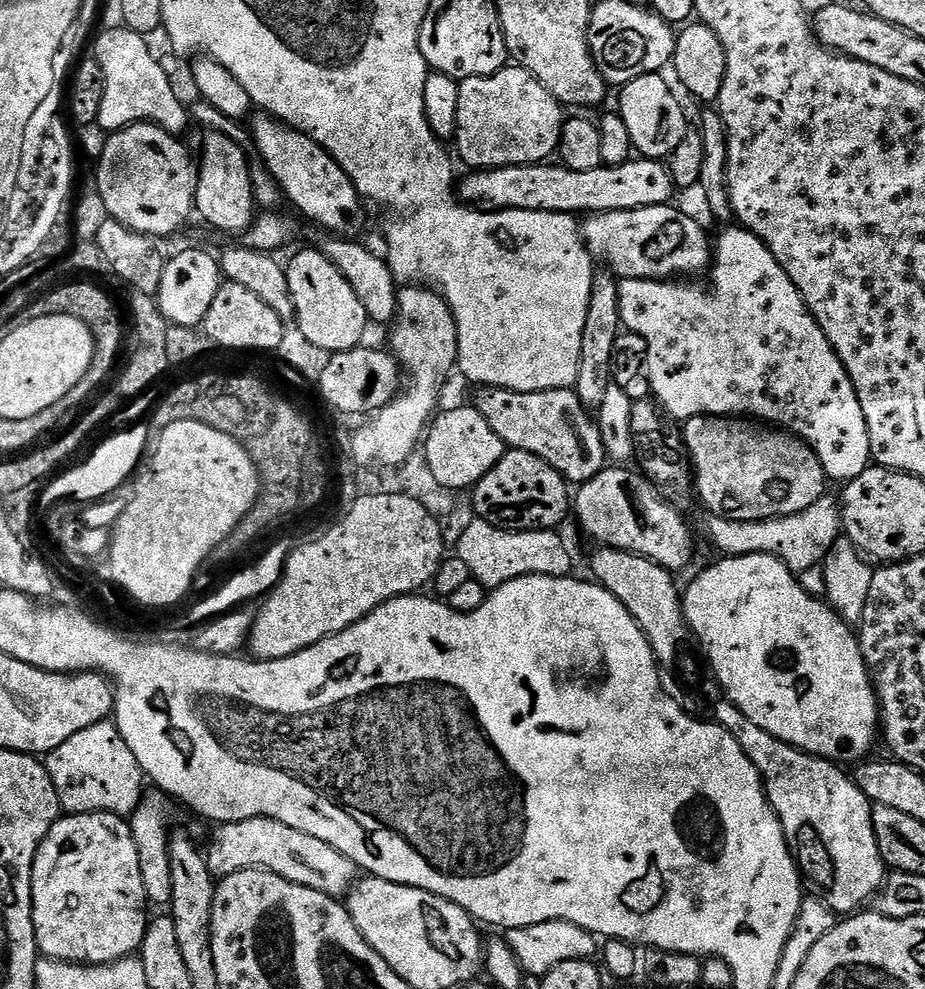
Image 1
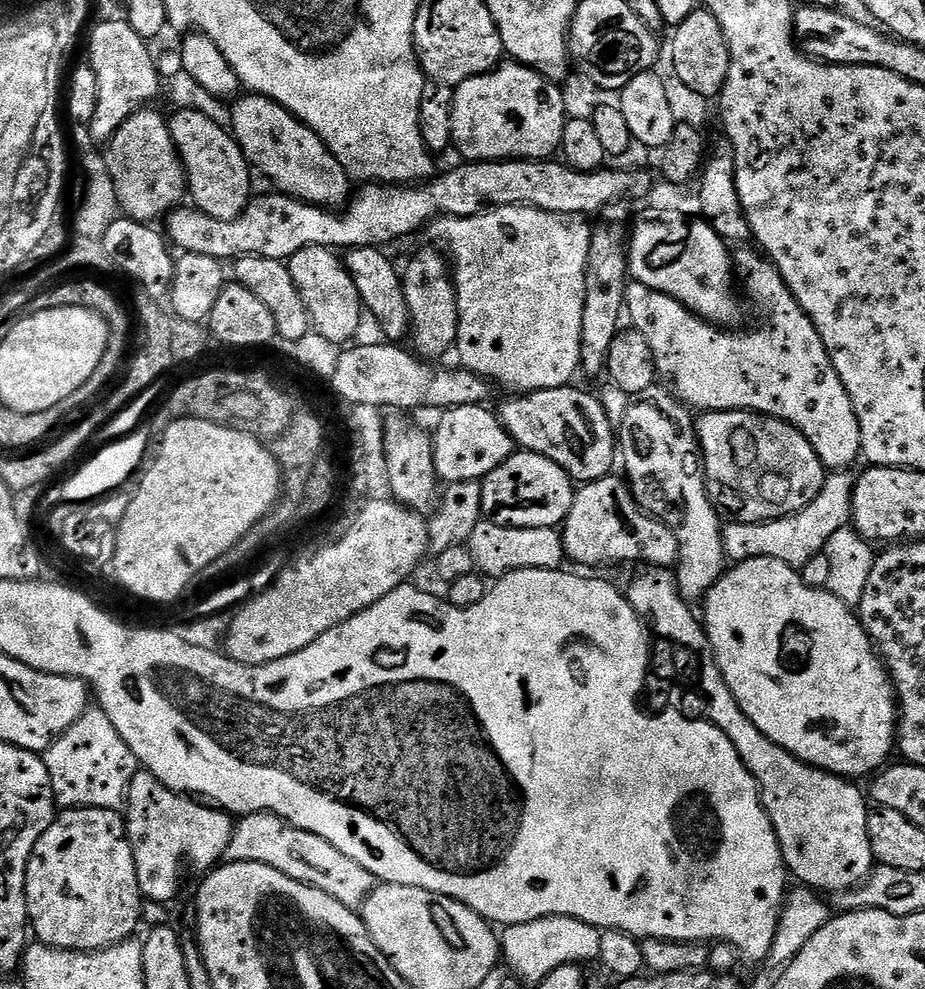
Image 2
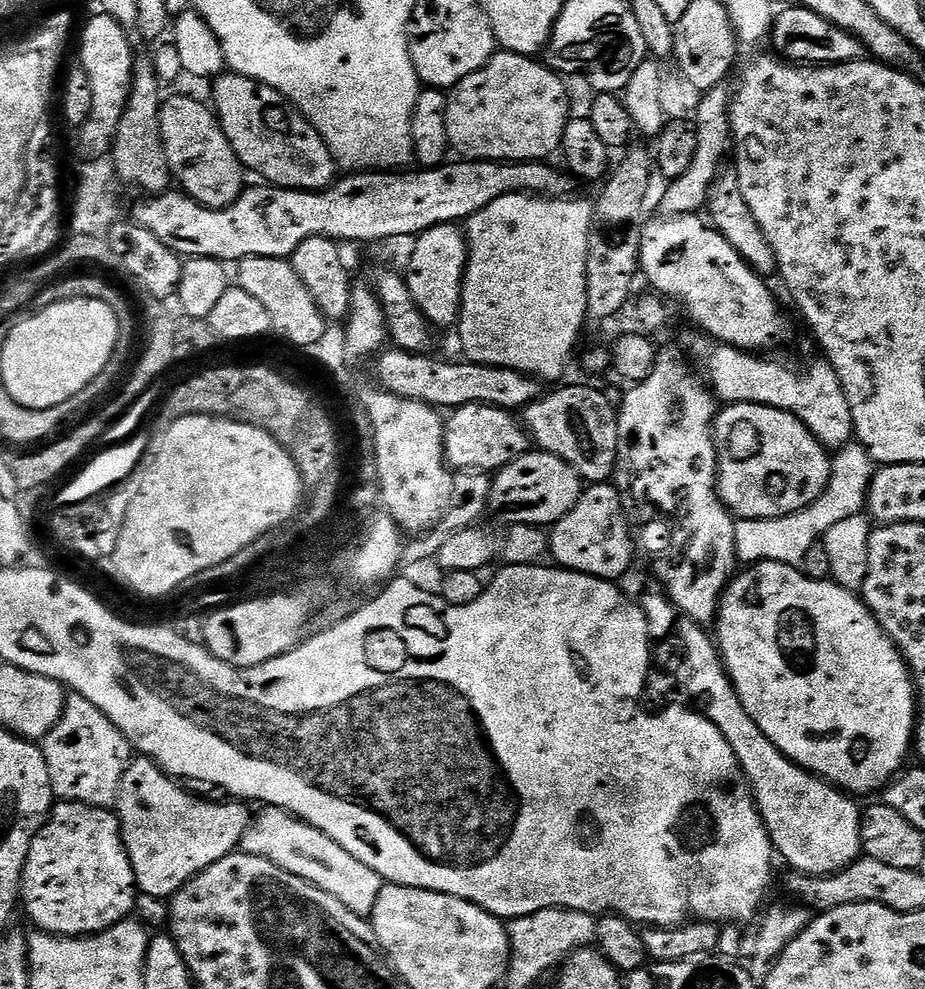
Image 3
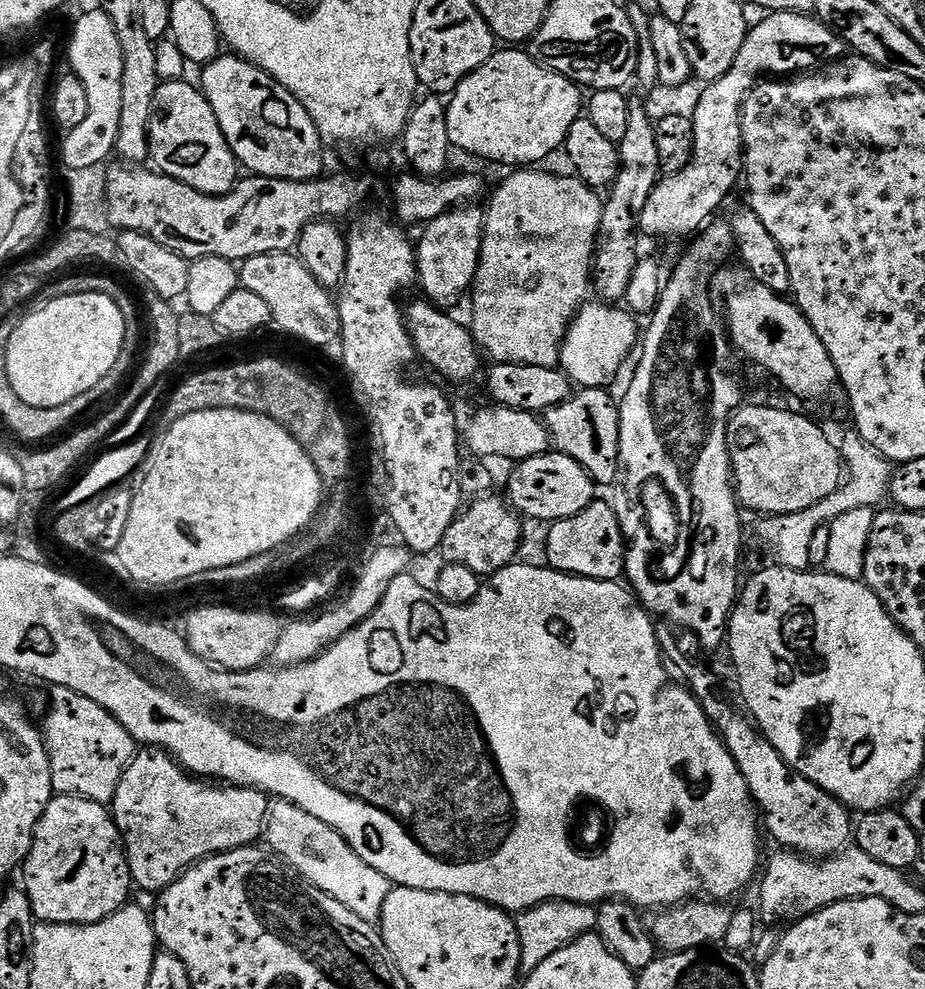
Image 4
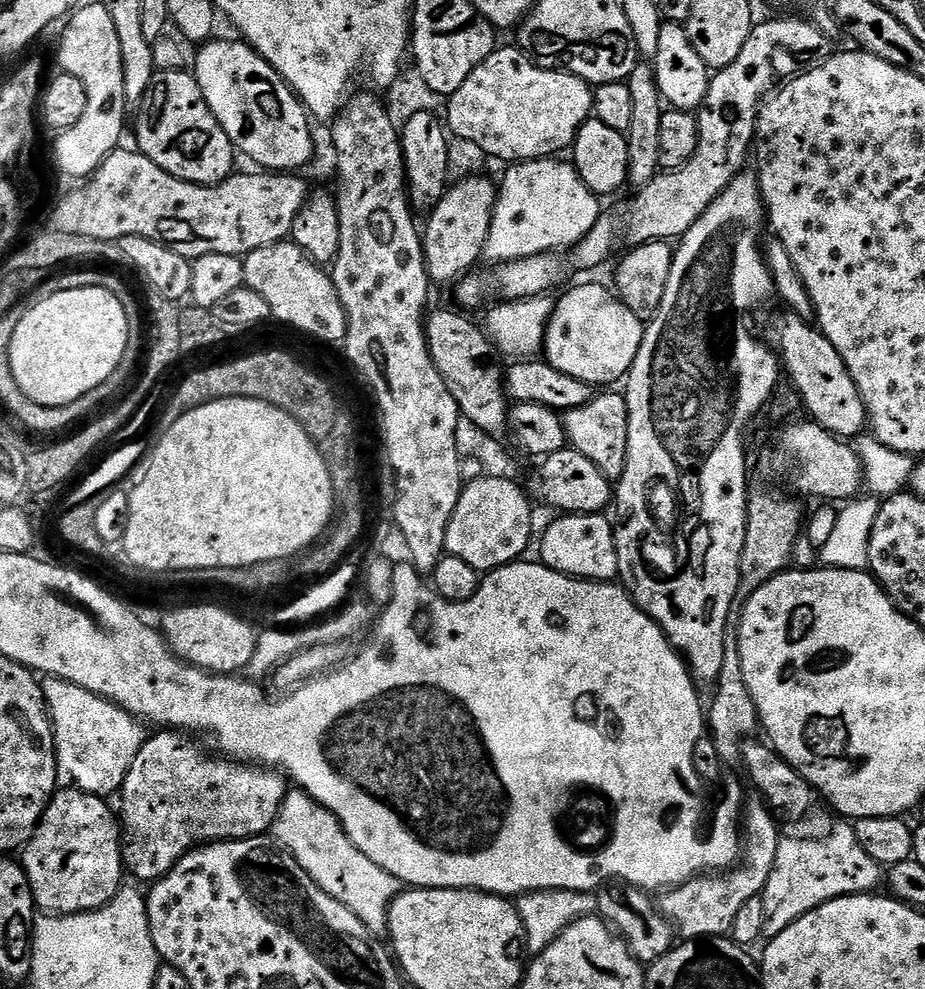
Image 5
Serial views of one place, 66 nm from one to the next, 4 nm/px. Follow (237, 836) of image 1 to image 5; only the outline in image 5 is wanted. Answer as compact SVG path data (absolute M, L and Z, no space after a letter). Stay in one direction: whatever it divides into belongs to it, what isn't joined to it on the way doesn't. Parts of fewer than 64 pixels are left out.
M288 790L270 832L276 835L275 843L287 850L302 870L315 876L316 883L326 890L326 894L342 902L342 906L352 911L367 928L380 930L387 925L388 908L401 891L402 882L370 862L370 858L366 858L366 854L350 842L333 812L326 810L303 790Z

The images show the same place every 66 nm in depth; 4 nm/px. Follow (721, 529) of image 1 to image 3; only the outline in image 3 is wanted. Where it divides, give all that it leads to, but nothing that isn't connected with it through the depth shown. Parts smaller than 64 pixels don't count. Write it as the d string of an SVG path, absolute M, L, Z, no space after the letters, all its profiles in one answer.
M849 442L844 445L843 448L839 449L835 453L832 461L832 476L828 480L826 490L822 490L822 494L818 494L818 498L814 498L814 502L810 502L810 506L806 506L802 510L798 510L794 514L786 514L782 518L762 518L761 520L736 520L736 529L734 530L734 546L736 547L736 559L741 565L751 566L753 564L760 563L761 560L766 562L782 562L783 564L790 564L793 566L803 565L806 554L810 554L810 546L821 543L824 539L824 535L832 529L833 526L838 526L838 522L843 522L846 518L854 518L855 516L861 515L865 511L868 503L868 490L872 486L872 481L876 475L877 463L868 455L868 451L858 442Z

